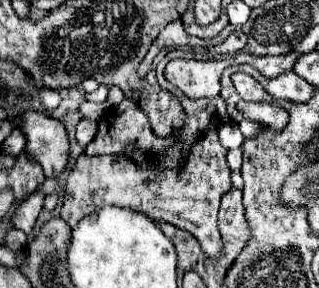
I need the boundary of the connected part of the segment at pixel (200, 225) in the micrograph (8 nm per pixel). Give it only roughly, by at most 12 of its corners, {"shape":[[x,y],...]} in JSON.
{"shape":[[217,130],[183,172],[151,176],[125,148],[75,160],[61,218],[75,228],[115,204],[191,232],[221,252],[217,212],[231,188]]}

